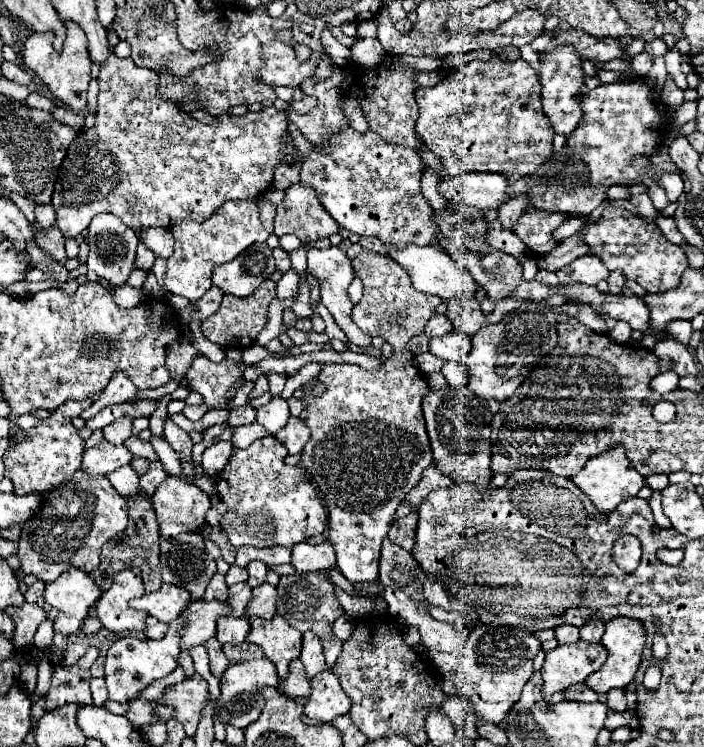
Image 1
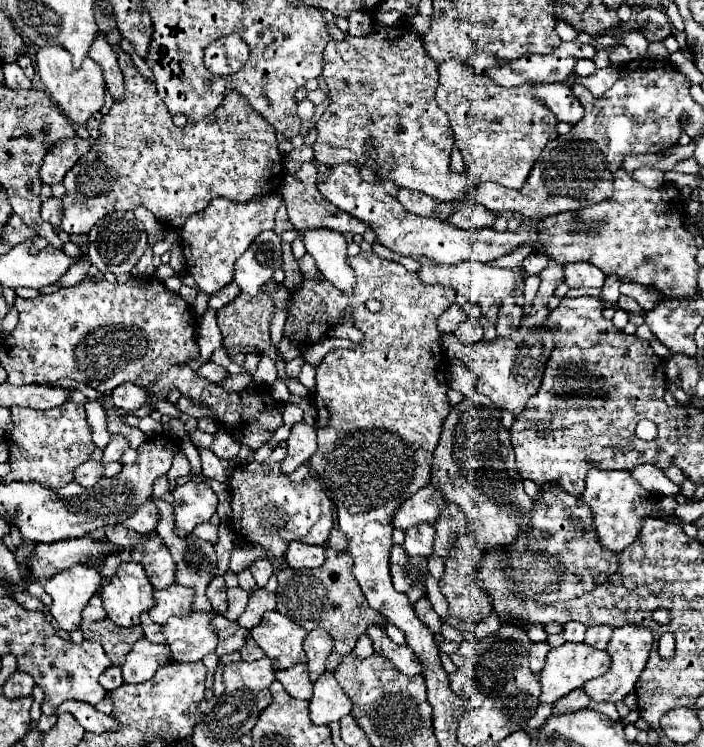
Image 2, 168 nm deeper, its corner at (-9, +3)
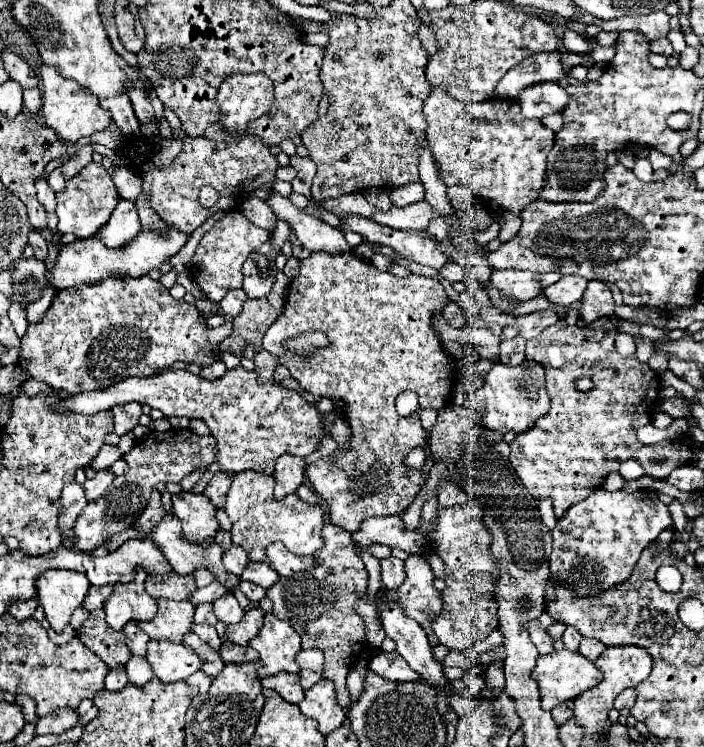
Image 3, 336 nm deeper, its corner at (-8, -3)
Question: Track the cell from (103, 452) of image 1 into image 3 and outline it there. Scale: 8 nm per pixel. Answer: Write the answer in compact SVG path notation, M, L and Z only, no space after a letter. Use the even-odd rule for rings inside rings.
M69 482L69 486L65 486L63 494L61 494L61 510L59 510L59 522L57 528L61 530L61 536L65 540L73 540L73 522L77 520L77 516L81 514L81 510L87 506L85 502L85 494L81 490L81 484L77 482Z

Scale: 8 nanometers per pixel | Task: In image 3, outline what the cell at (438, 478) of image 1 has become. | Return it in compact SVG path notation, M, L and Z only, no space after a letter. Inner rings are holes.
M401 514L385 516L385 518L365 518L361 528L351 532L351 540L357 548L365 548L371 544L385 544L389 548L401 548L409 554L425 550L427 542L417 534L417 530L405 530L401 522Z

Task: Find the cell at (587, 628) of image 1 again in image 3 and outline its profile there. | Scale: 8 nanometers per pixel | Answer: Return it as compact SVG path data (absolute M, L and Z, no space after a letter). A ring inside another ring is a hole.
M583 638L583 640L581 640L581 646L579 646L579 650L577 650L577 652L579 652L581 656L585 656L587 660L595 662L595 660L601 656L601 652L603 652L603 650L605 650L605 646L603 646L601 642L591 640L591 638L589 638L589 640L587 640L587 638Z

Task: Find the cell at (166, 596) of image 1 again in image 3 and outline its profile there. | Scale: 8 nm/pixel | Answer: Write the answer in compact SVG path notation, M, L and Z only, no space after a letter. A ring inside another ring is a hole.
M157 600L157 614L149 622L141 622L139 628L153 640L181 642L191 630L195 608L189 600Z

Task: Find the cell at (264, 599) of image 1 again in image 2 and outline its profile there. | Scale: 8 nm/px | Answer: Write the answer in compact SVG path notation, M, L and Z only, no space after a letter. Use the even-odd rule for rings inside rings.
M256 588L250 594L244 614L238 618L238 624L242 624L244 628L250 630L262 620L264 612L270 612L270 610L276 610L276 594L268 592L266 588Z

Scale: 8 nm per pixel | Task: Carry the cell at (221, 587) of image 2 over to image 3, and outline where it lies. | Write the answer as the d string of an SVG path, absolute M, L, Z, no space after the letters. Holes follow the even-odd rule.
M209 604L209 606L197 606L197 610L195 610L195 618L193 618L193 624L201 624L201 622L205 622L205 624L211 624L211 626L215 626L219 620L217 620L217 616L213 614L213 606Z

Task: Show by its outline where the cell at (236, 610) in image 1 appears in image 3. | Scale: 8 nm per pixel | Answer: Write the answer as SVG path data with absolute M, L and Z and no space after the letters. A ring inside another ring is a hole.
M225 594L217 602L213 602L213 612L225 624L237 624L245 614L233 594Z

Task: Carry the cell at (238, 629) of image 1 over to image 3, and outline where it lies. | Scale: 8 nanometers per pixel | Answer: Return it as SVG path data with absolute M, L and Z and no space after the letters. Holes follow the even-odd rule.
M187 632L187 634L183 636L183 642L181 642L181 644L185 644L187 648L191 648L191 650L201 658L201 662L203 662L203 664L201 664L201 672L203 672L203 674L215 678L215 676L223 670L223 660L221 660L219 652L211 650L197 634Z

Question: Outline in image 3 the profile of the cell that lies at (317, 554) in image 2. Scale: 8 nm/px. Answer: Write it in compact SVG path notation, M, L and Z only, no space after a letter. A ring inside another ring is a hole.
M273 542L271 546L267 546L265 554L267 554L267 562L275 568L279 576L291 576L295 572L309 570L309 566L313 566L313 556L309 558L295 556L281 542Z

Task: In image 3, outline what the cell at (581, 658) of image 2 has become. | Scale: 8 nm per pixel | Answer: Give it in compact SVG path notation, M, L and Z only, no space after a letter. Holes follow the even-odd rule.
M563 648L563 650L553 650L551 654L537 658L537 664L533 668L533 680L537 680L539 684L543 710L553 710L555 706L567 700L575 700L585 690L595 688L601 682L601 672L597 670L593 662L589 662L587 658L581 658L579 652L571 652Z

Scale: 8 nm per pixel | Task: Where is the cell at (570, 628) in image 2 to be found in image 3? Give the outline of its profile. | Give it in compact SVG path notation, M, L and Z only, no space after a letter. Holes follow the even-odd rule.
M567 626L567 630L565 630L565 634L563 634L563 638L561 638L561 640L565 642L565 648L569 648L569 650L573 650L573 652L575 652L575 650L579 648L581 638L583 638L583 636L581 636L573 626Z

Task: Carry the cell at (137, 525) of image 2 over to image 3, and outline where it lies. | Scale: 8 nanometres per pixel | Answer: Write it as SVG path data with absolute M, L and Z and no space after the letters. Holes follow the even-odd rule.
M165 516L155 528L153 528L153 534L151 534L151 540L155 540L163 554L167 556L169 564L175 568L177 574L195 574L195 570L199 568L205 568L209 570L221 586L227 588L227 592L233 592L235 586L229 586L229 580L227 580L227 570L221 562L221 548L219 544L211 544L209 548L203 548L199 544L191 544L189 540L183 538L183 532L181 532L181 524L177 522L177 518L173 516Z

